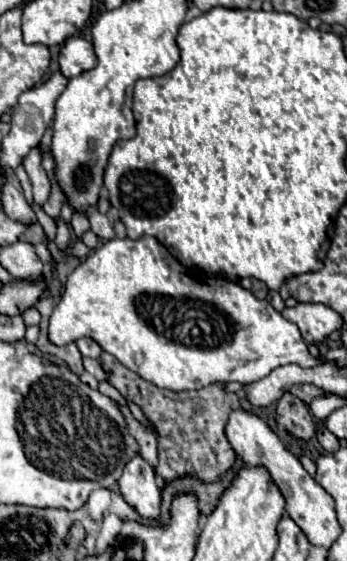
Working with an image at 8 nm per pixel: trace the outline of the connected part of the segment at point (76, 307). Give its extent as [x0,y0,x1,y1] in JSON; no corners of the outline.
[50,236,320,392]

